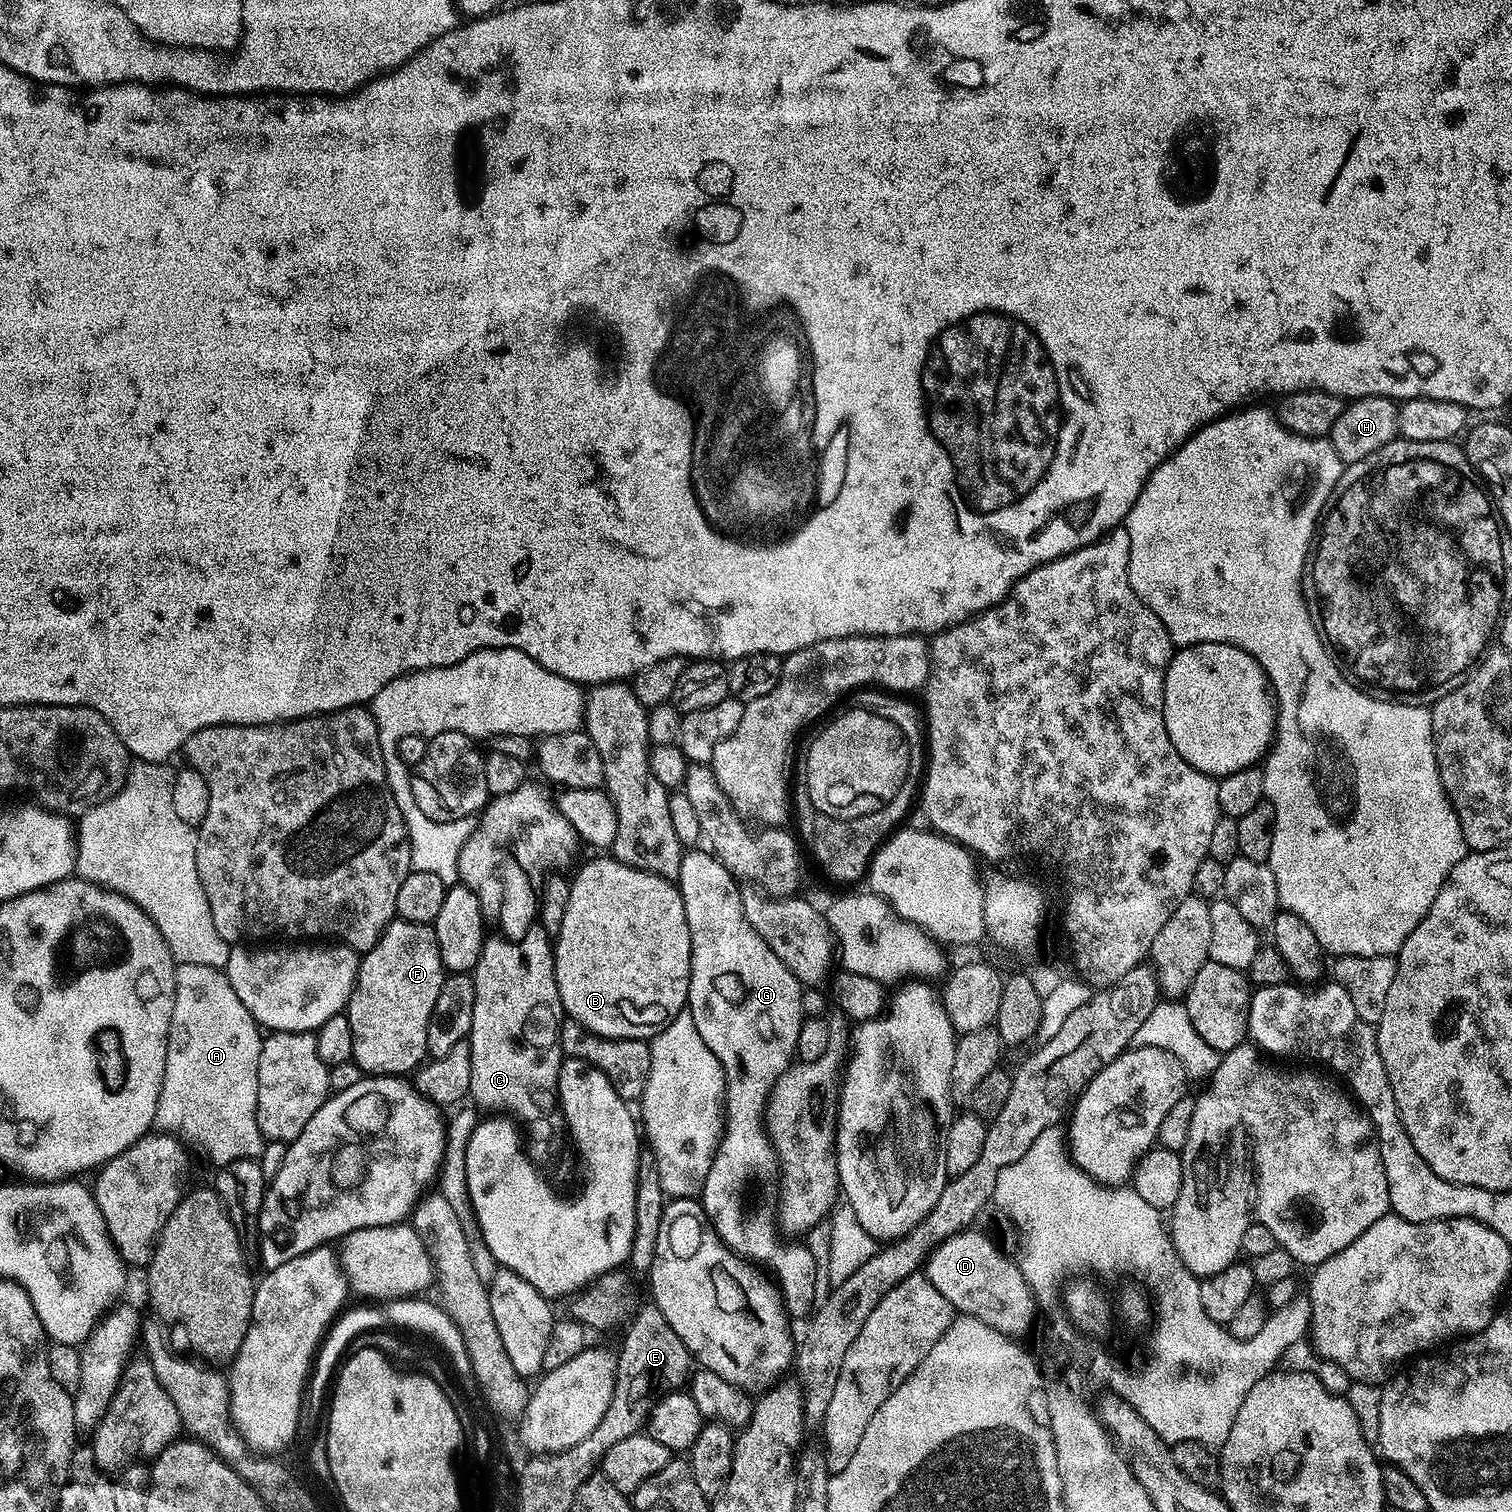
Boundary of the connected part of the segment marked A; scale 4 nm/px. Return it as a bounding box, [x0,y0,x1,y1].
[155,963,267,1168]

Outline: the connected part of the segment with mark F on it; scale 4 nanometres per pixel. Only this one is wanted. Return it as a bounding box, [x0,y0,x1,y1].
[346,918,445,1077]

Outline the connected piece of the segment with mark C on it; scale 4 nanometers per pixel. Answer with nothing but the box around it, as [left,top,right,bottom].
[467,926,566,1121]

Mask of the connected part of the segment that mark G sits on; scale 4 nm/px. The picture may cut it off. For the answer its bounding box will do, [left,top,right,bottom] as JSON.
[678,850,816,1317]

